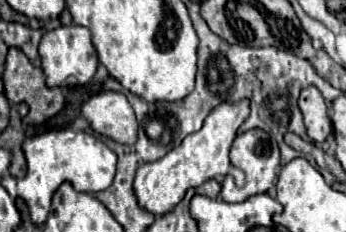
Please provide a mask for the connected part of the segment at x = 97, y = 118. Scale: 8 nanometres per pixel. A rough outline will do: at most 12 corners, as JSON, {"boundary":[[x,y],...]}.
{"boundary":[[117,91],[91,97],[81,107],[91,129],[133,145],[139,123]]}

